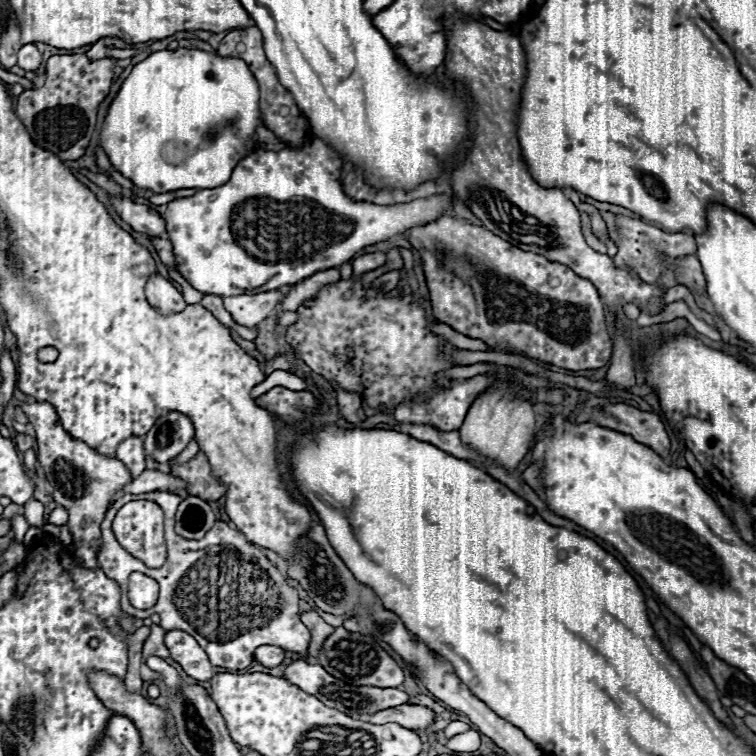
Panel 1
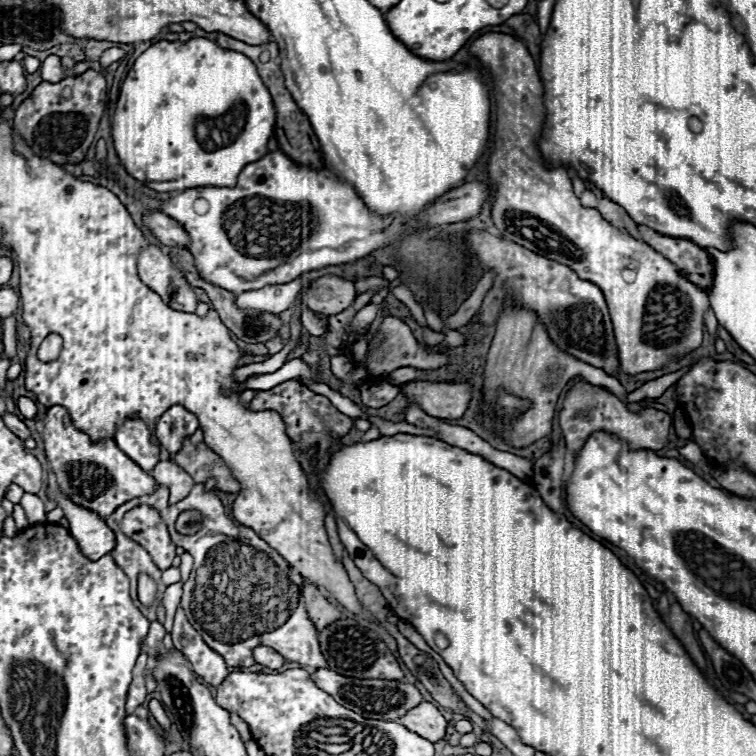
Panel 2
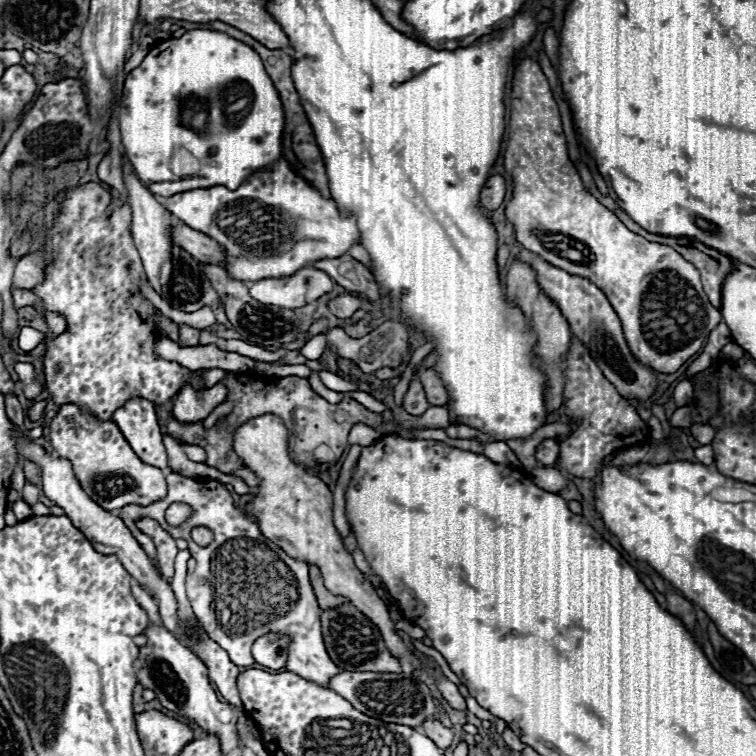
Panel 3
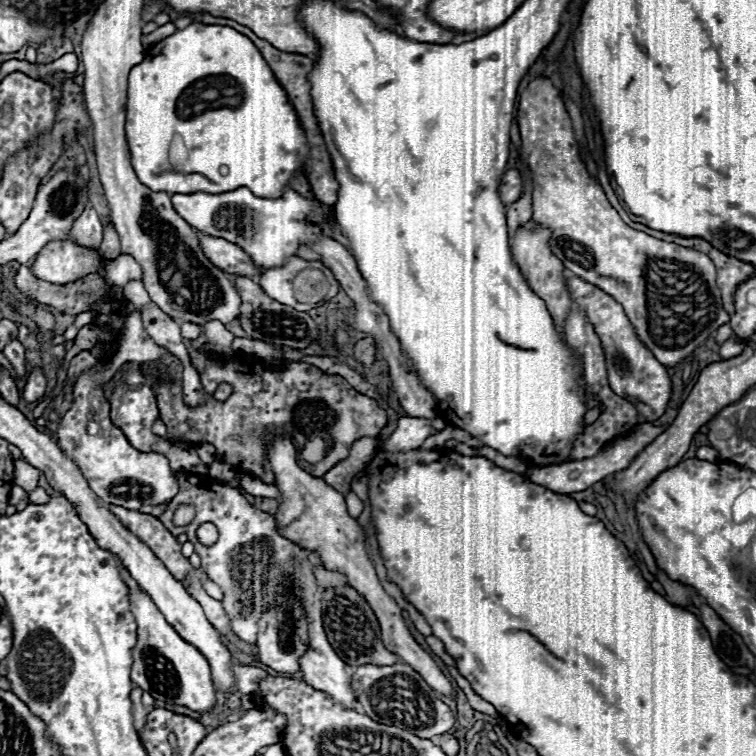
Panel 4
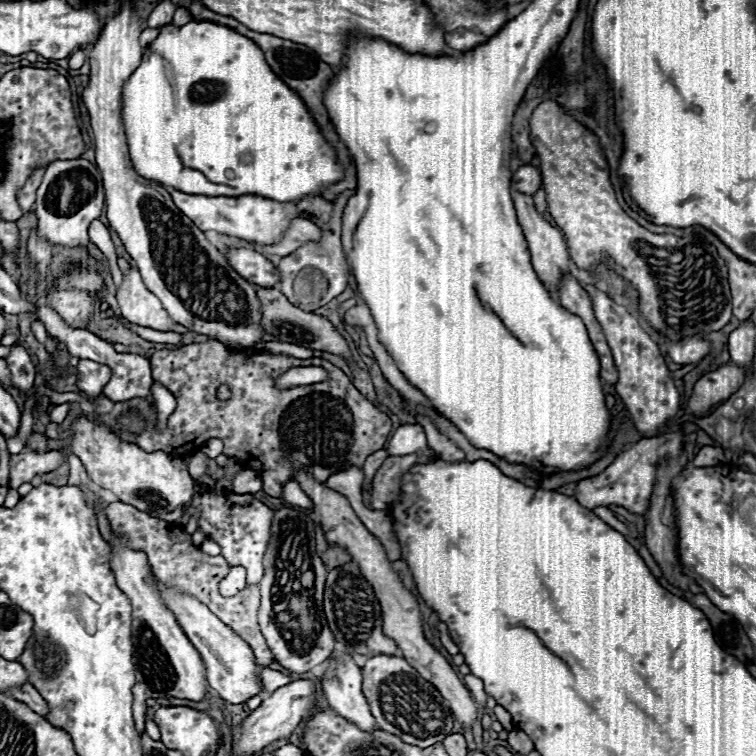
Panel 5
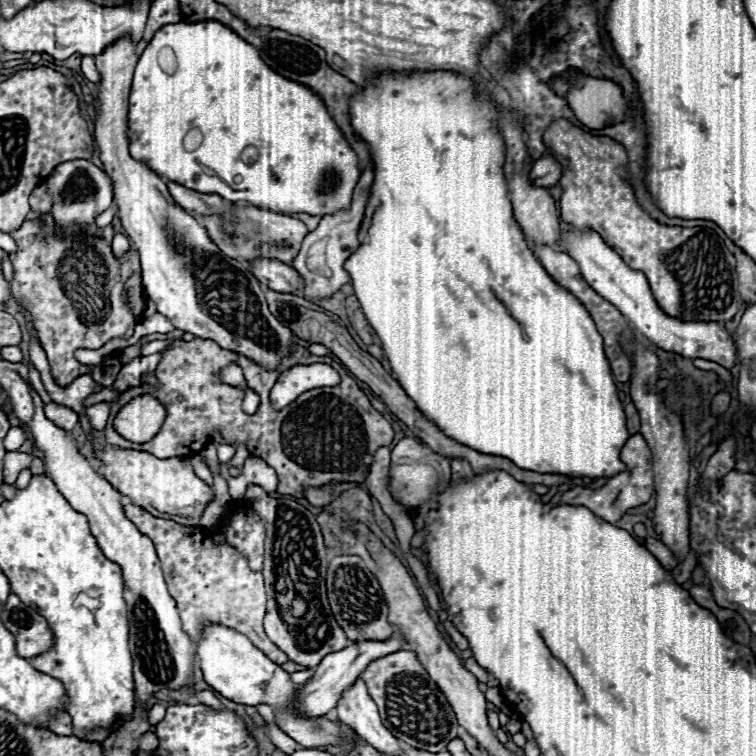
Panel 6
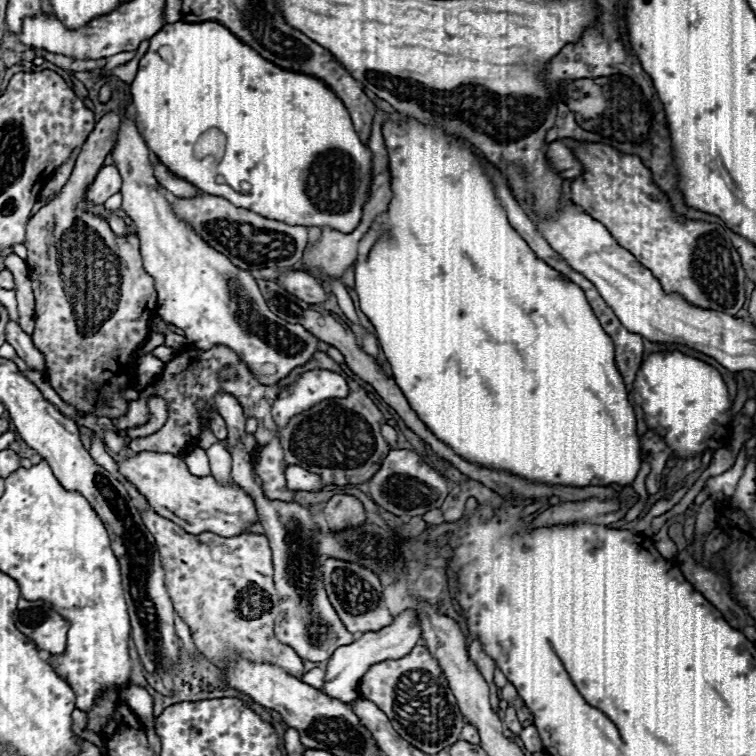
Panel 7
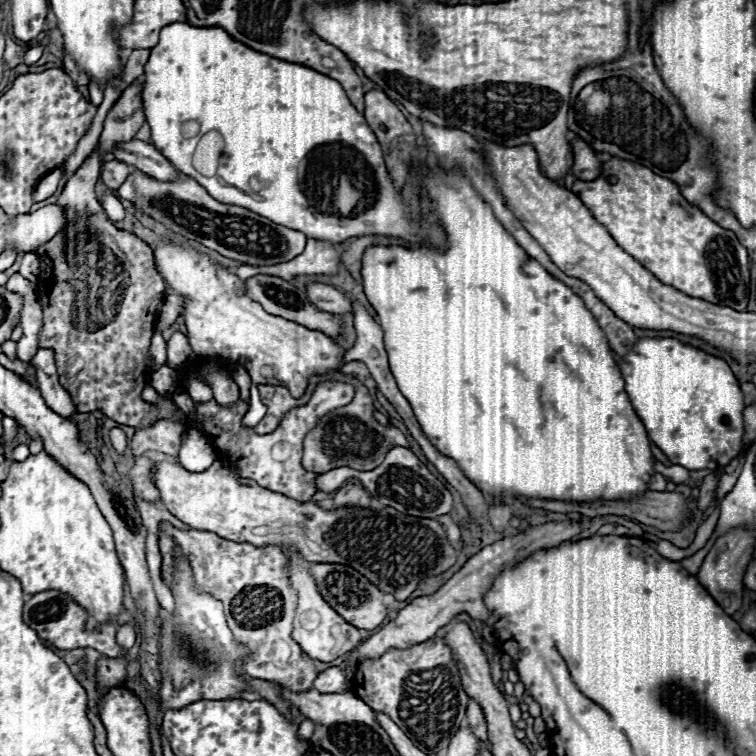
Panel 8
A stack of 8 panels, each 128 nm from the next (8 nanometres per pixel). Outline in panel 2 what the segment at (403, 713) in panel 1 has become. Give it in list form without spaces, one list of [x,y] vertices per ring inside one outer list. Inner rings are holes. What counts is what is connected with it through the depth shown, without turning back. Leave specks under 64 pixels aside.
[[[424,702],[424,704],[416,706],[412,712],[408,712],[406,716],[402,716],[400,722],[408,730],[424,736],[430,742],[444,740],[446,726],[448,726],[448,722],[444,720],[444,716],[440,714],[440,710],[432,702]]]

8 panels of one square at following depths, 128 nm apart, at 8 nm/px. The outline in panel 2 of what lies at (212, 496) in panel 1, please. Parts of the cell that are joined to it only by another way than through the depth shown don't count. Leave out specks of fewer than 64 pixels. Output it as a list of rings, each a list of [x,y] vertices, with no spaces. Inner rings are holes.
[[[184,438],[184,448],[180,454],[174,456],[174,462],[178,462],[196,482],[206,482],[208,476],[216,478],[216,490],[222,492],[238,492],[240,482],[232,476],[230,468],[224,464],[224,460],[212,452],[204,442],[192,444],[190,438]]]

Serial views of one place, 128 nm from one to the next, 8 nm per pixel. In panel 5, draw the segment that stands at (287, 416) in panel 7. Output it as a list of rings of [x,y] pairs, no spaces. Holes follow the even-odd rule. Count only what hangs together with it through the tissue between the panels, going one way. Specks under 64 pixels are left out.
[[[296,366],[286,370],[276,378],[276,388],[288,390],[294,386],[308,386],[308,384],[320,384],[328,380],[328,372],[320,366]]]

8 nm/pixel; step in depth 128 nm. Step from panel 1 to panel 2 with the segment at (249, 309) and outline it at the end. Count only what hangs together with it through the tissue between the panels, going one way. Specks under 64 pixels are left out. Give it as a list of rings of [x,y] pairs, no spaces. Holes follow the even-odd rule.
[[[296,278],[286,284],[274,284],[274,286],[264,286],[260,290],[240,292],[236,298],[236,304],[240,308],[256,308],[256,310],[280,314],[298,302],[298,296],[302,294],[302,290],[308,284],[310,284],[310,280]]]

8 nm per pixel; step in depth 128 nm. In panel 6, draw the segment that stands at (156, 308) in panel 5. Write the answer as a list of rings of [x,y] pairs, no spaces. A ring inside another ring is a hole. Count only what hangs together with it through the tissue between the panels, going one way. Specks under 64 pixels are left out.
[[[136,276],[132,280],[128,280],[128,298],[130,298],[132,310],[140,312],[140,318],[148,318],[148,316],[156,314],[156,306],[148,300],[148,296],[140,288],[140,280]]]

